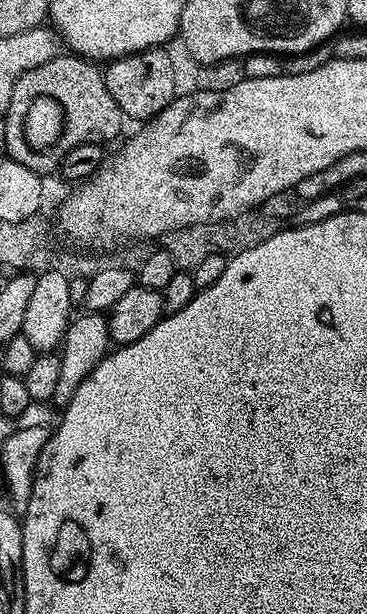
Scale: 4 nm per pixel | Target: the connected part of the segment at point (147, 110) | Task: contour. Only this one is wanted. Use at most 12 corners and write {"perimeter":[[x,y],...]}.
{"perimeter":[[164,47],[104,65],[126,117],[150,120],[178,95]]}

